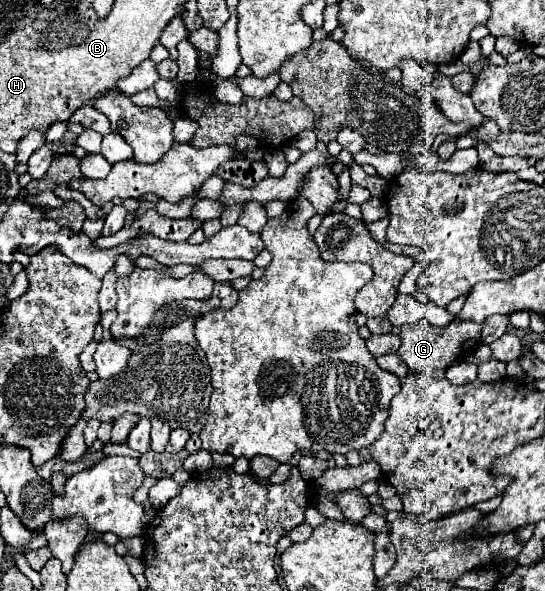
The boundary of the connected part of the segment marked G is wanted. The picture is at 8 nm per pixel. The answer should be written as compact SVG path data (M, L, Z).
M421 319L419 323L401 327L399 337L401 337L403 345L397 353L409 365L411 371L421 371L421 373L431 373L435 369L445 371L451 363L455 363L457 359L463 359L465 355L469 355L473 351L475 345L479 345L481 329L483 329L483 323L467 323L467 321L453 319L451 323L447 323L443 327L435 327L427 319Z

